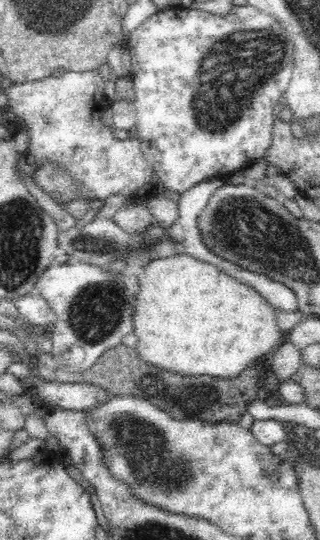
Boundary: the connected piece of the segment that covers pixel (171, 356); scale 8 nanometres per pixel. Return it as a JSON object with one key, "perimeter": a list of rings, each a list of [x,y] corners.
{"perimeter":[[[187,254],[163,256],[147,262],[138,272],[138,277],[132,322],[132,331],[139,337],[135,349],[143,361],[161,369],[181,375],[238,377],[248,365],[255,364],[259,357],[264,357],[287,339],[276,324],[274,307],[255,288],[239,283],[223,271],[219,273],[211,263],[203,263]]]}

